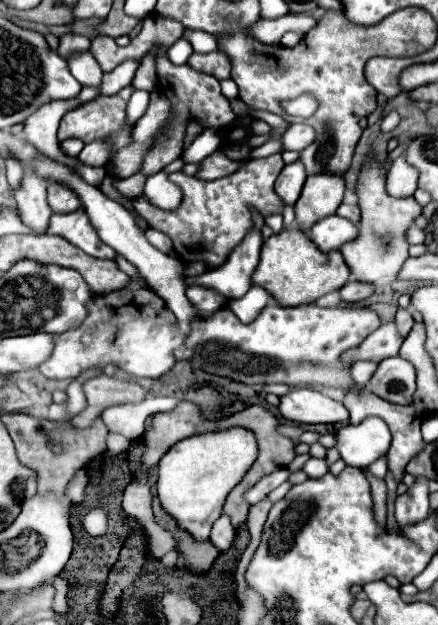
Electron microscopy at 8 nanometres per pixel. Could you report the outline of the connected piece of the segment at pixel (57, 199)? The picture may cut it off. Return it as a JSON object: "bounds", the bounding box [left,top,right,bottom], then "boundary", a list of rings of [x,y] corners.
{"bounds":[47,184,81,214],"boundary":[[[49,184],[47,200],[49,200],[49,208],[55,214],[69,214],[81,206],[79,198],[69,188],[65,188],[61,184]]]}

